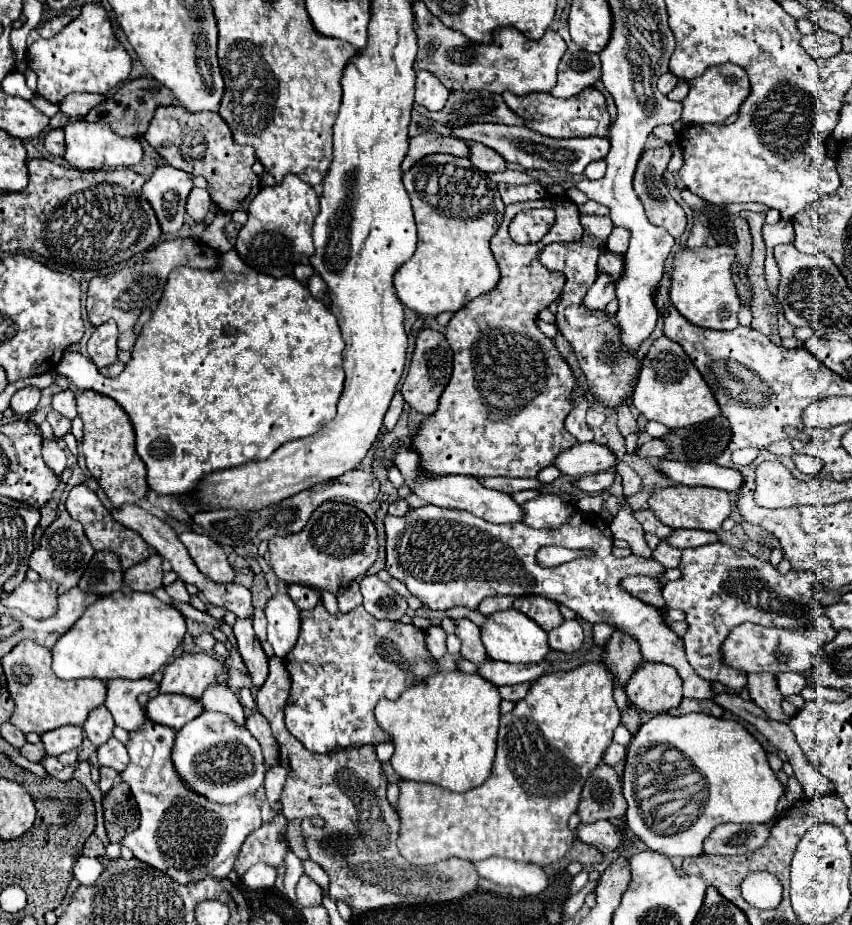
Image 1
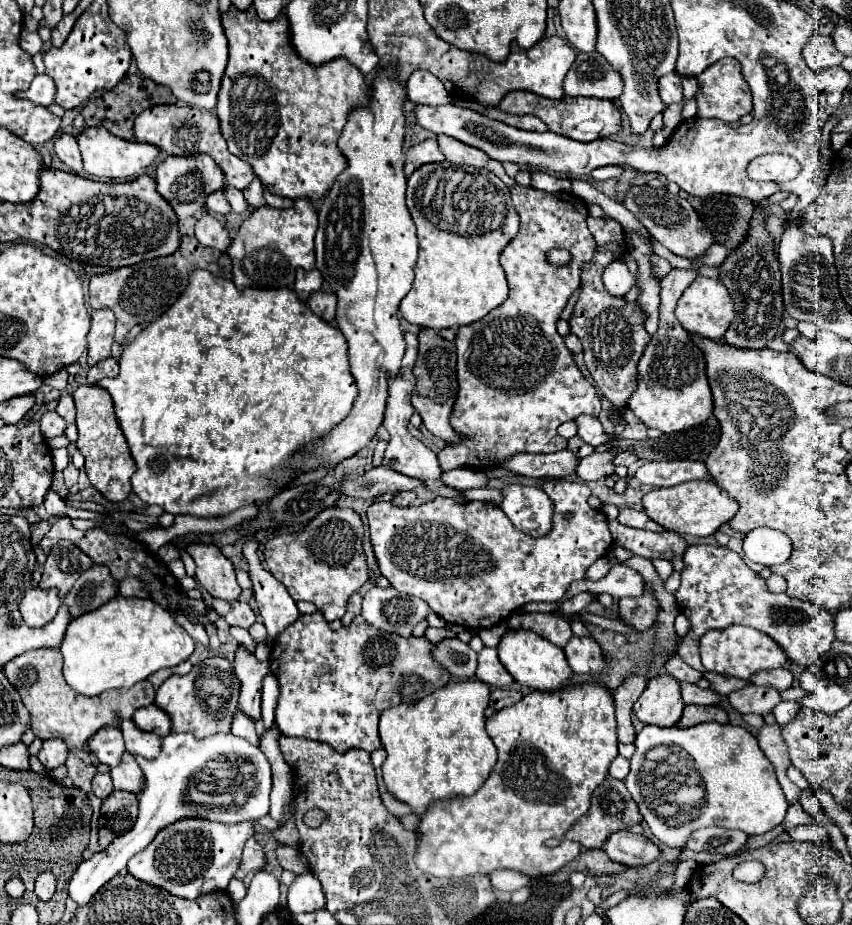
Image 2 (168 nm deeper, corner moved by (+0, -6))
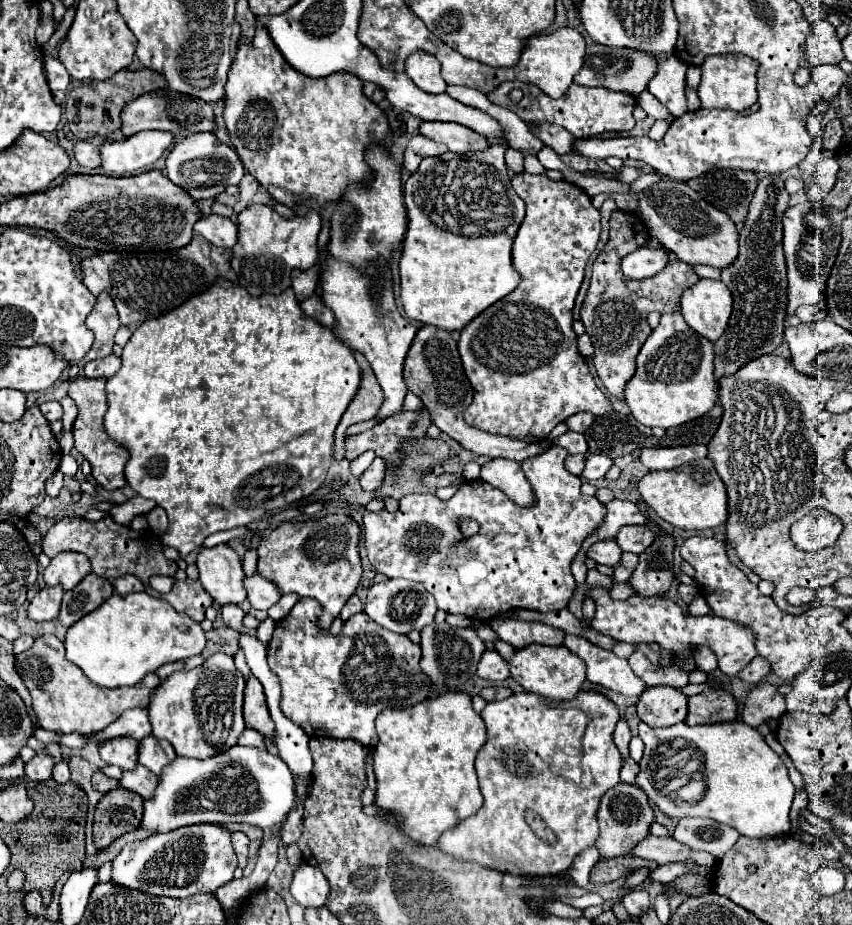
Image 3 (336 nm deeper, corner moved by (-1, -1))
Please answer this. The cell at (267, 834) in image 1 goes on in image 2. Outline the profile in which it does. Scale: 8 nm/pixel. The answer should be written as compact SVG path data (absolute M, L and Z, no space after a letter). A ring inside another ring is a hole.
M250 838L246 844L244 844L244 854L242 854L242 862L240 862L240 868L236 870L236 878L244 878L248 872L256 872L256 870L264 870L266 866L266 856L264 856L264 848L254 840Z

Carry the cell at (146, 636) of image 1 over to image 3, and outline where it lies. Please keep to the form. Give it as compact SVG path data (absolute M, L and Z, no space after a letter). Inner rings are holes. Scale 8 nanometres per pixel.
M113 593L105 605L77 621L65 635L67 659L79 665L91 683L107 689L135 685L165 663L199 655L203 647L205 633L197 621L147 593Z

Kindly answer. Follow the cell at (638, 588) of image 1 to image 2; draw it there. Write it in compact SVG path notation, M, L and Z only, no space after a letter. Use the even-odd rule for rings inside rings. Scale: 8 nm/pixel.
M614 564L612 570L598 582L590 582L590 580L580 580L576 584L572 584L568 598L572 598L574 594L580 592L592 592L592 594L610 594L614 600L620 598L630 598L630 596L640 596L644 592L644 582L640 578L640 574L624 564Z

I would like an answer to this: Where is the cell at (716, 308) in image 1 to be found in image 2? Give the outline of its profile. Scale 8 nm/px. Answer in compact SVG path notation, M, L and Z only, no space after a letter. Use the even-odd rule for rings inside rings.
M698 276L680 296L674 314L686 332L712 338L712 340L720 340L726 334L730 322L734 320L734 302L722 282Z

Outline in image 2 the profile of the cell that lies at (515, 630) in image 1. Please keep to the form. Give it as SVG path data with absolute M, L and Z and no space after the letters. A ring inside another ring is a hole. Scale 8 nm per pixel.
M506 630L498 644L498 658L516 682L536 690L558 690L566 686L572 674L572 670L568 668L564 650L558 646L552 646L552 642L548 642L546 638L540 638L532 630Z

